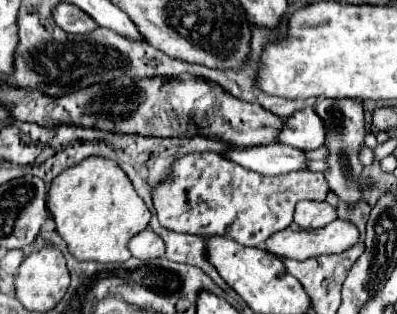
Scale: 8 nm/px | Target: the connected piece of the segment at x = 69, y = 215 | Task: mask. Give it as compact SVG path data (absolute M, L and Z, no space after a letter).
M86 158L84 162L72 166L72 170L64 170L64 174L56 176L50 184L48 192L48 210L54 216L58 234L66 240L68 250L74 258L94 260L94 262L124 262L130 258L128 240L148 228L150 210L144 200L136 194L134 186L128 182L128 176L116 162L108 158Z

